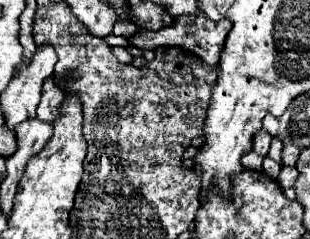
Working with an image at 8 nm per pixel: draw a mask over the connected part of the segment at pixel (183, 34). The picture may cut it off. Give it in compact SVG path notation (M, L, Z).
M178 16L176 22L172 26L166 26L158 32L152 32L152 30L138 30L130 40L128 44L138 48L138 50L156 50L156 48L170 48L170 46L178 46L178 48L184 48L188 52L194 52L198 58L202 58L206 64L218 64L220 60L220 52L222 52L222 44L230 32L232 24L230 20L220 20L220 22L214 22L206 16Z

